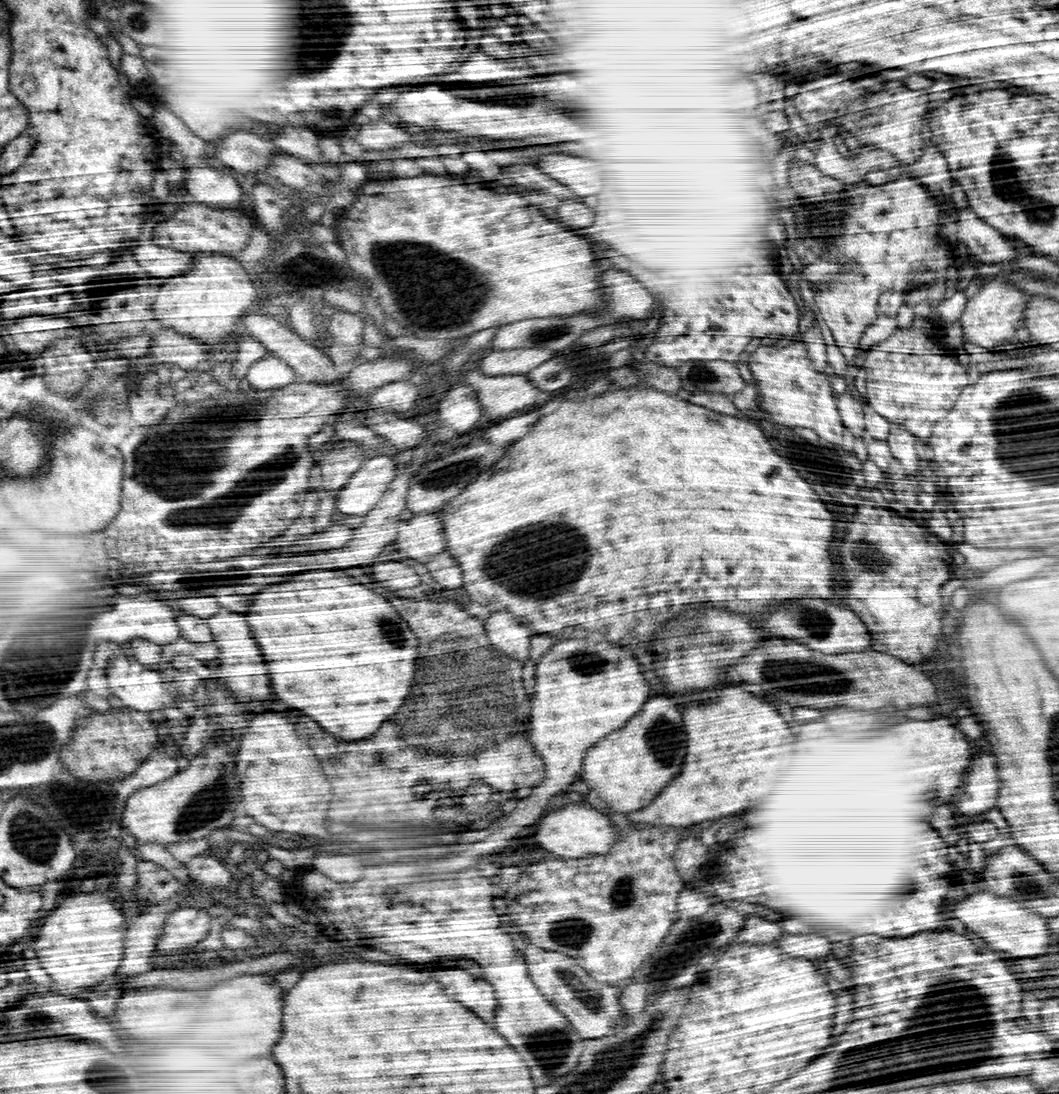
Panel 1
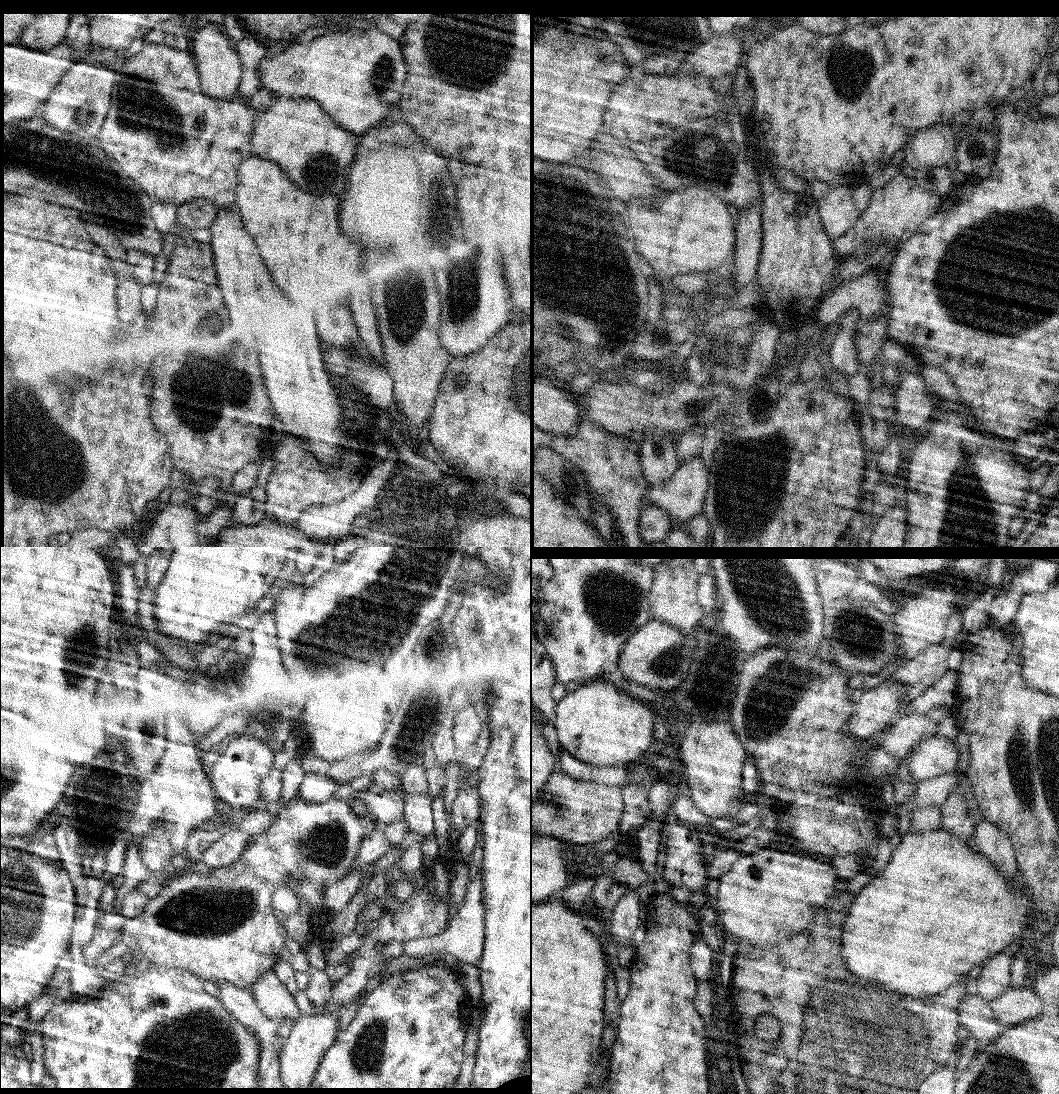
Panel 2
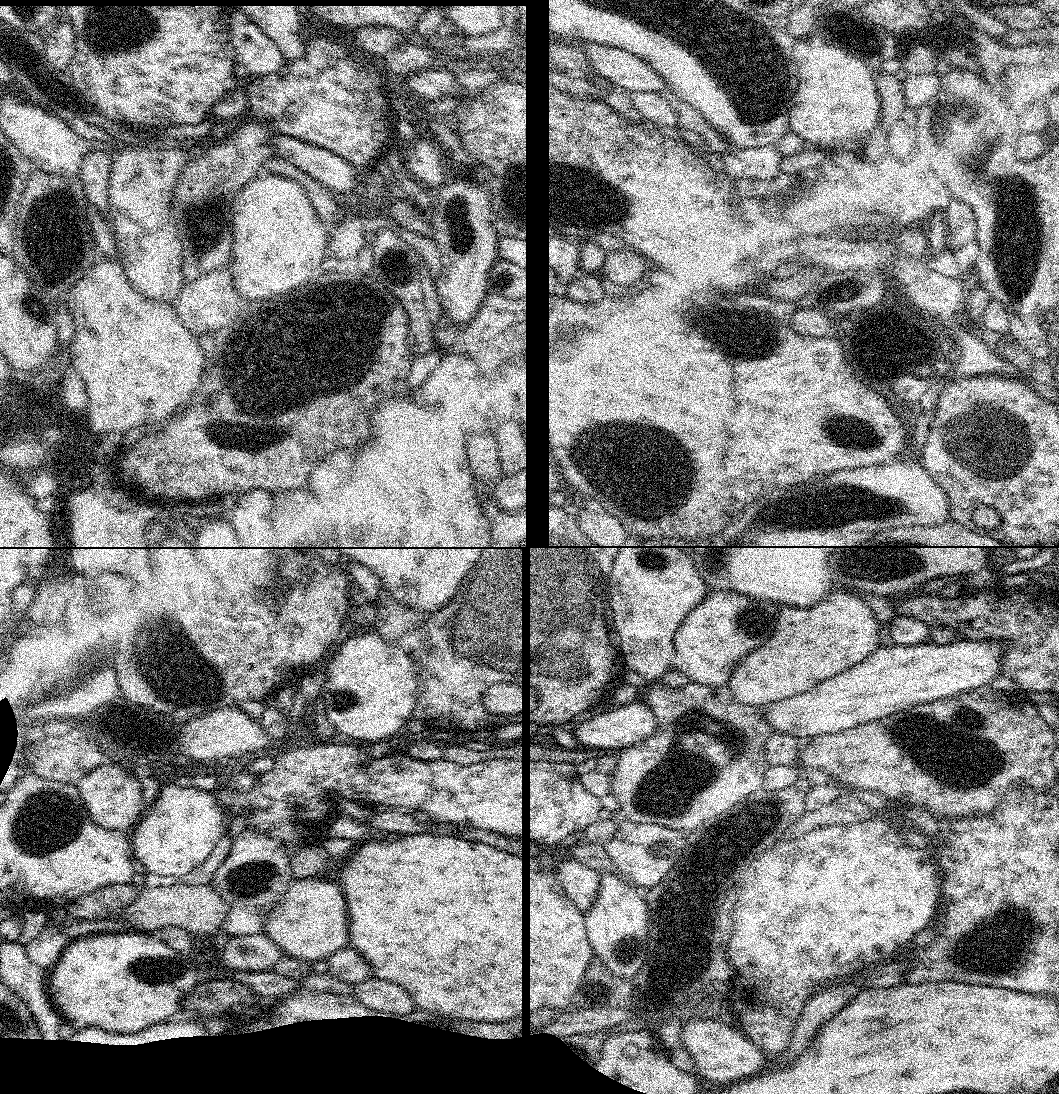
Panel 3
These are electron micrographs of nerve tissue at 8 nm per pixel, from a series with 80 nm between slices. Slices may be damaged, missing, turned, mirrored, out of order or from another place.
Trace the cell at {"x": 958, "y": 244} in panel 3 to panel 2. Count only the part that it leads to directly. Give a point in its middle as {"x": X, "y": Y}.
{"x": 226, "y": 852}

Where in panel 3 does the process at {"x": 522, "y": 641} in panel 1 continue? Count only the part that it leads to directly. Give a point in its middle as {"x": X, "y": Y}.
{"x": 603, "y": 529}

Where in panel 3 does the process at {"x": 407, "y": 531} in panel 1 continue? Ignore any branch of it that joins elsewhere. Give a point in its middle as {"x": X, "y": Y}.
{"x": 514, "y": 452}

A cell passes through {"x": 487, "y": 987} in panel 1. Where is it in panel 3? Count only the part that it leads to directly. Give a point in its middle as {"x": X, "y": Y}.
{"x": 581, "y": 884}

